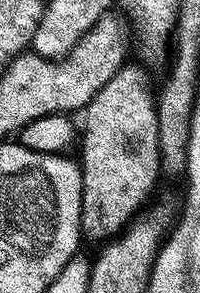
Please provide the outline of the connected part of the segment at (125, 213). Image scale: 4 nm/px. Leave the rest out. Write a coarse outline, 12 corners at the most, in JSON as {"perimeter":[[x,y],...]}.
{"perimeter":[[133,61],[85,106],[81,234],[101,245],[162,174],[157,104]]}

